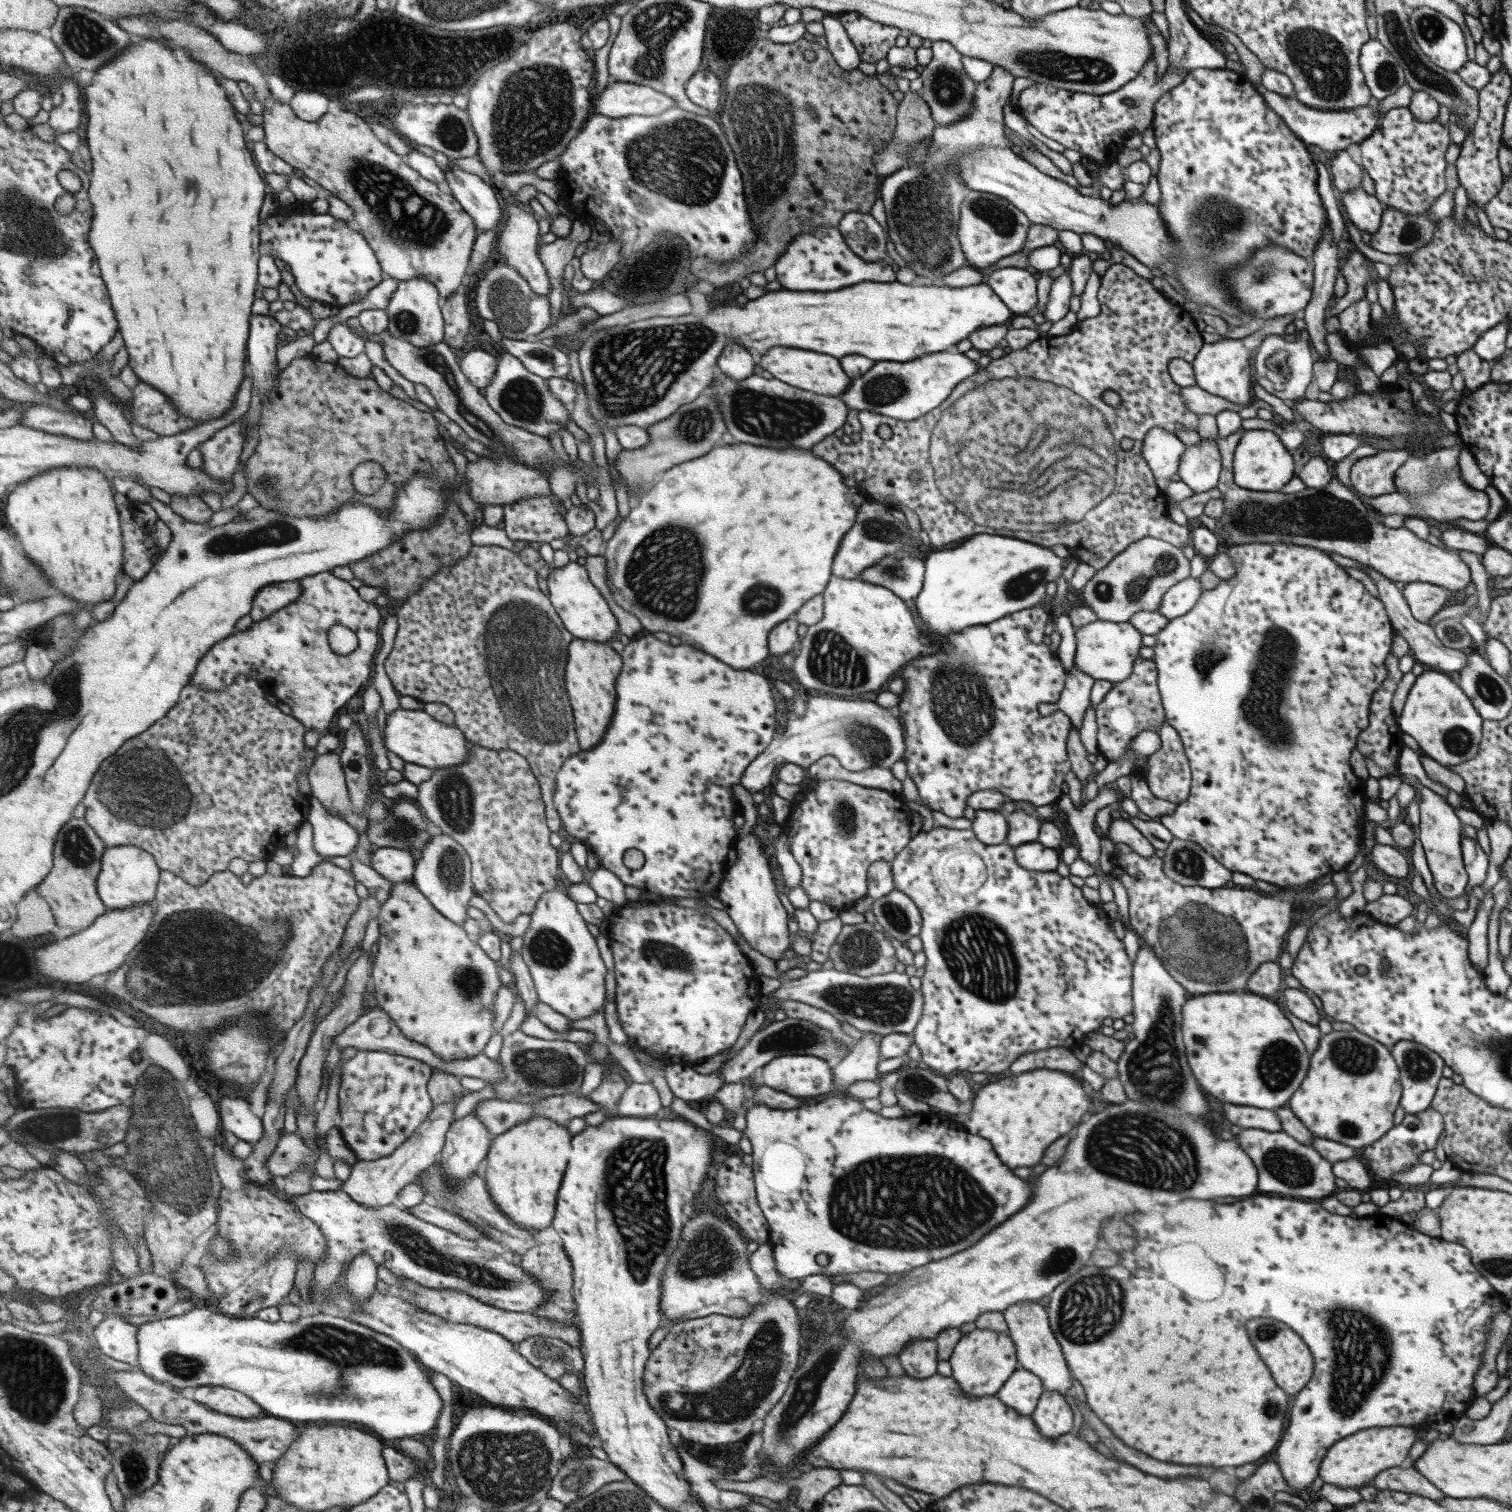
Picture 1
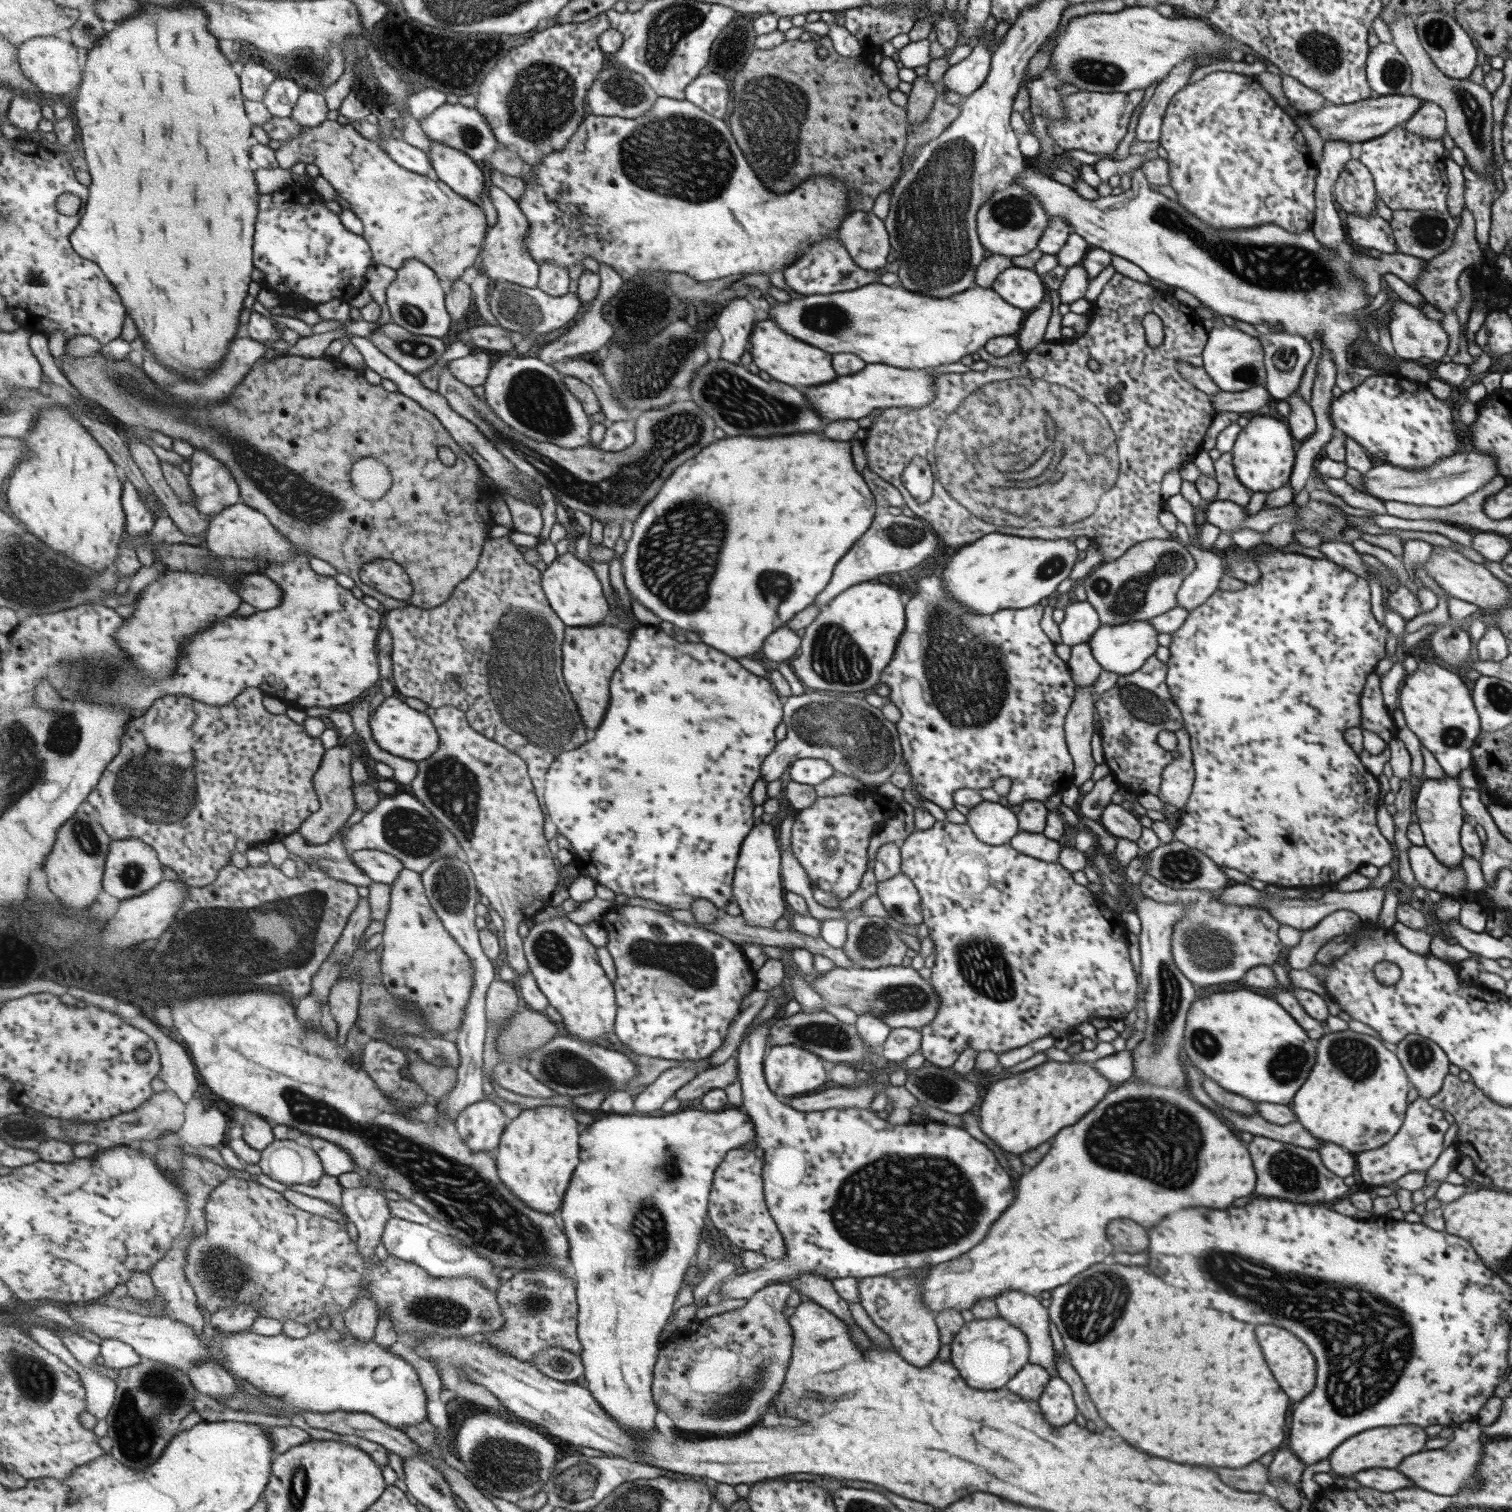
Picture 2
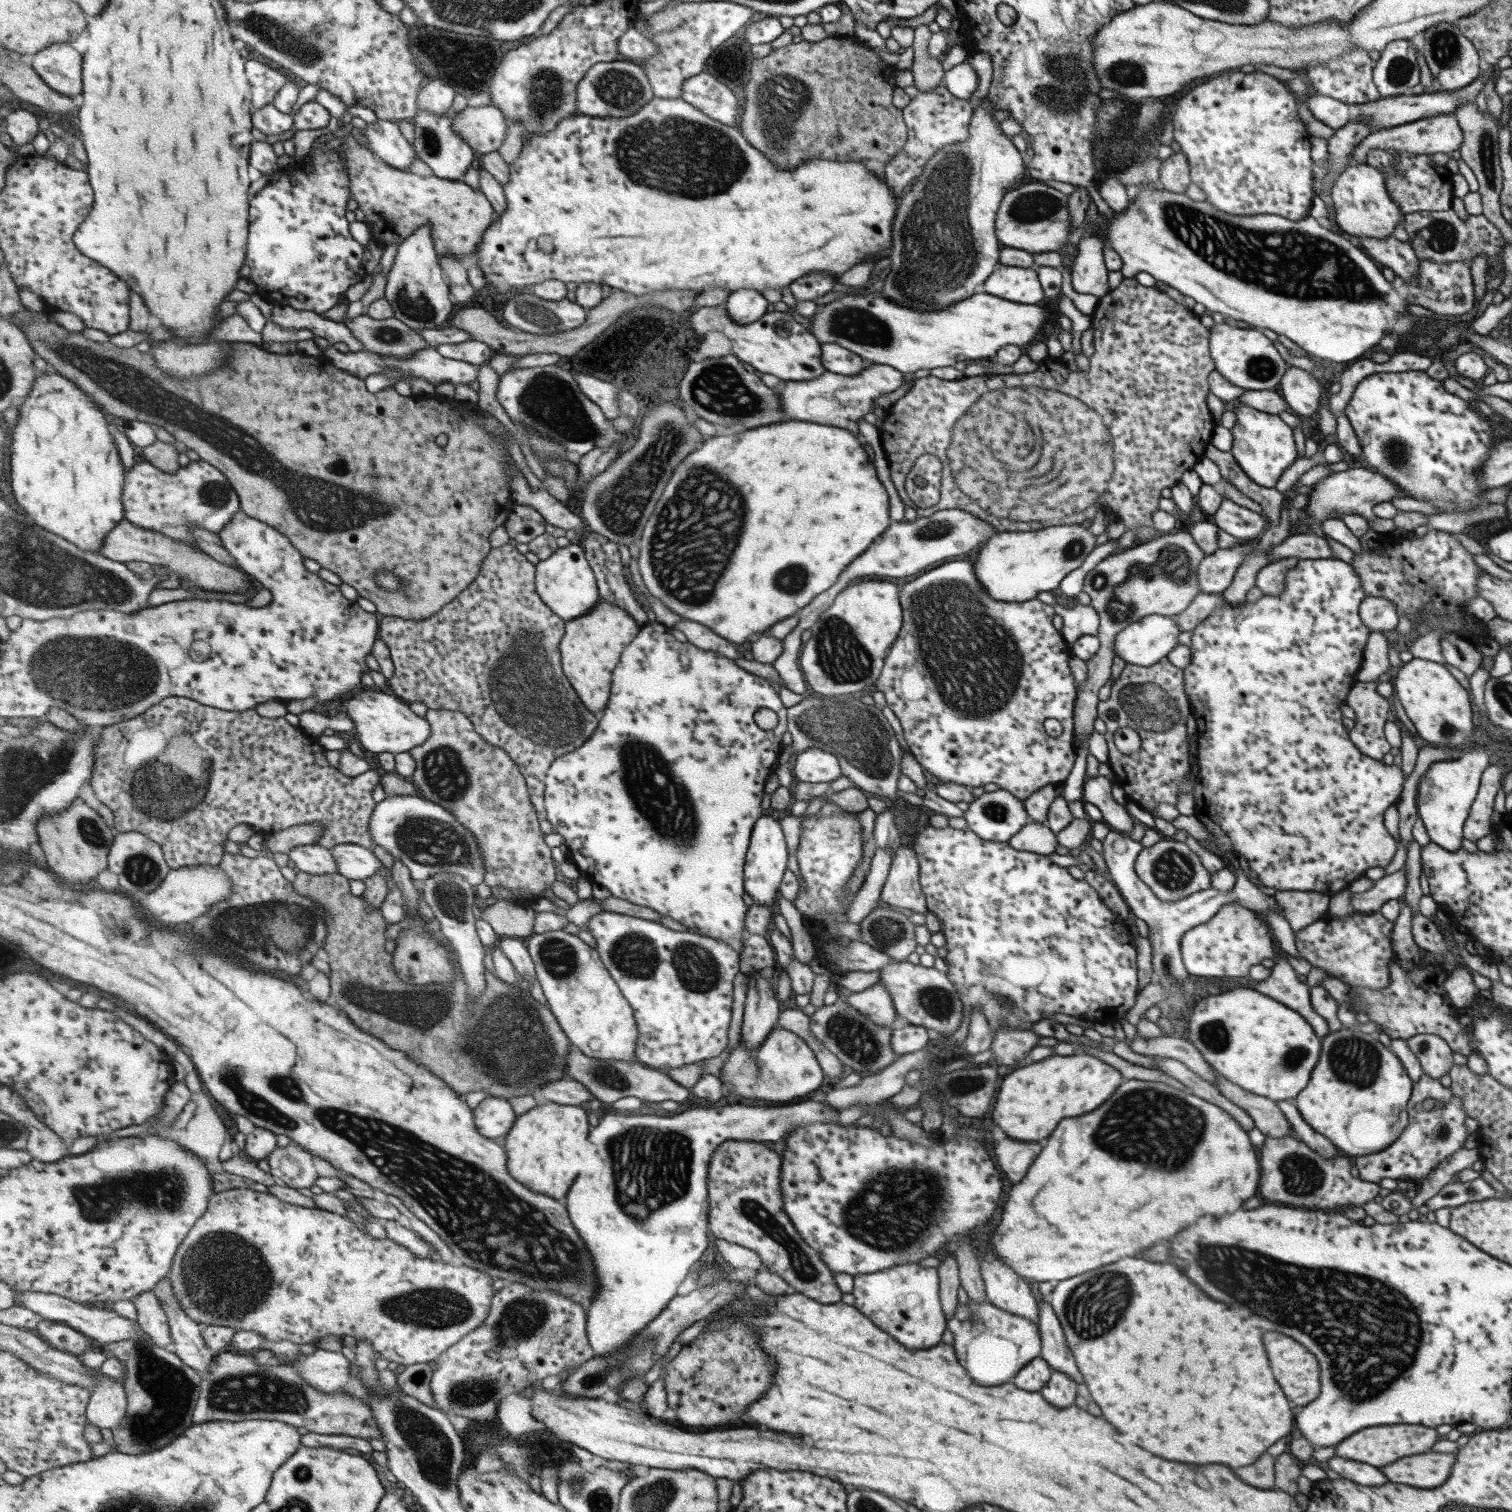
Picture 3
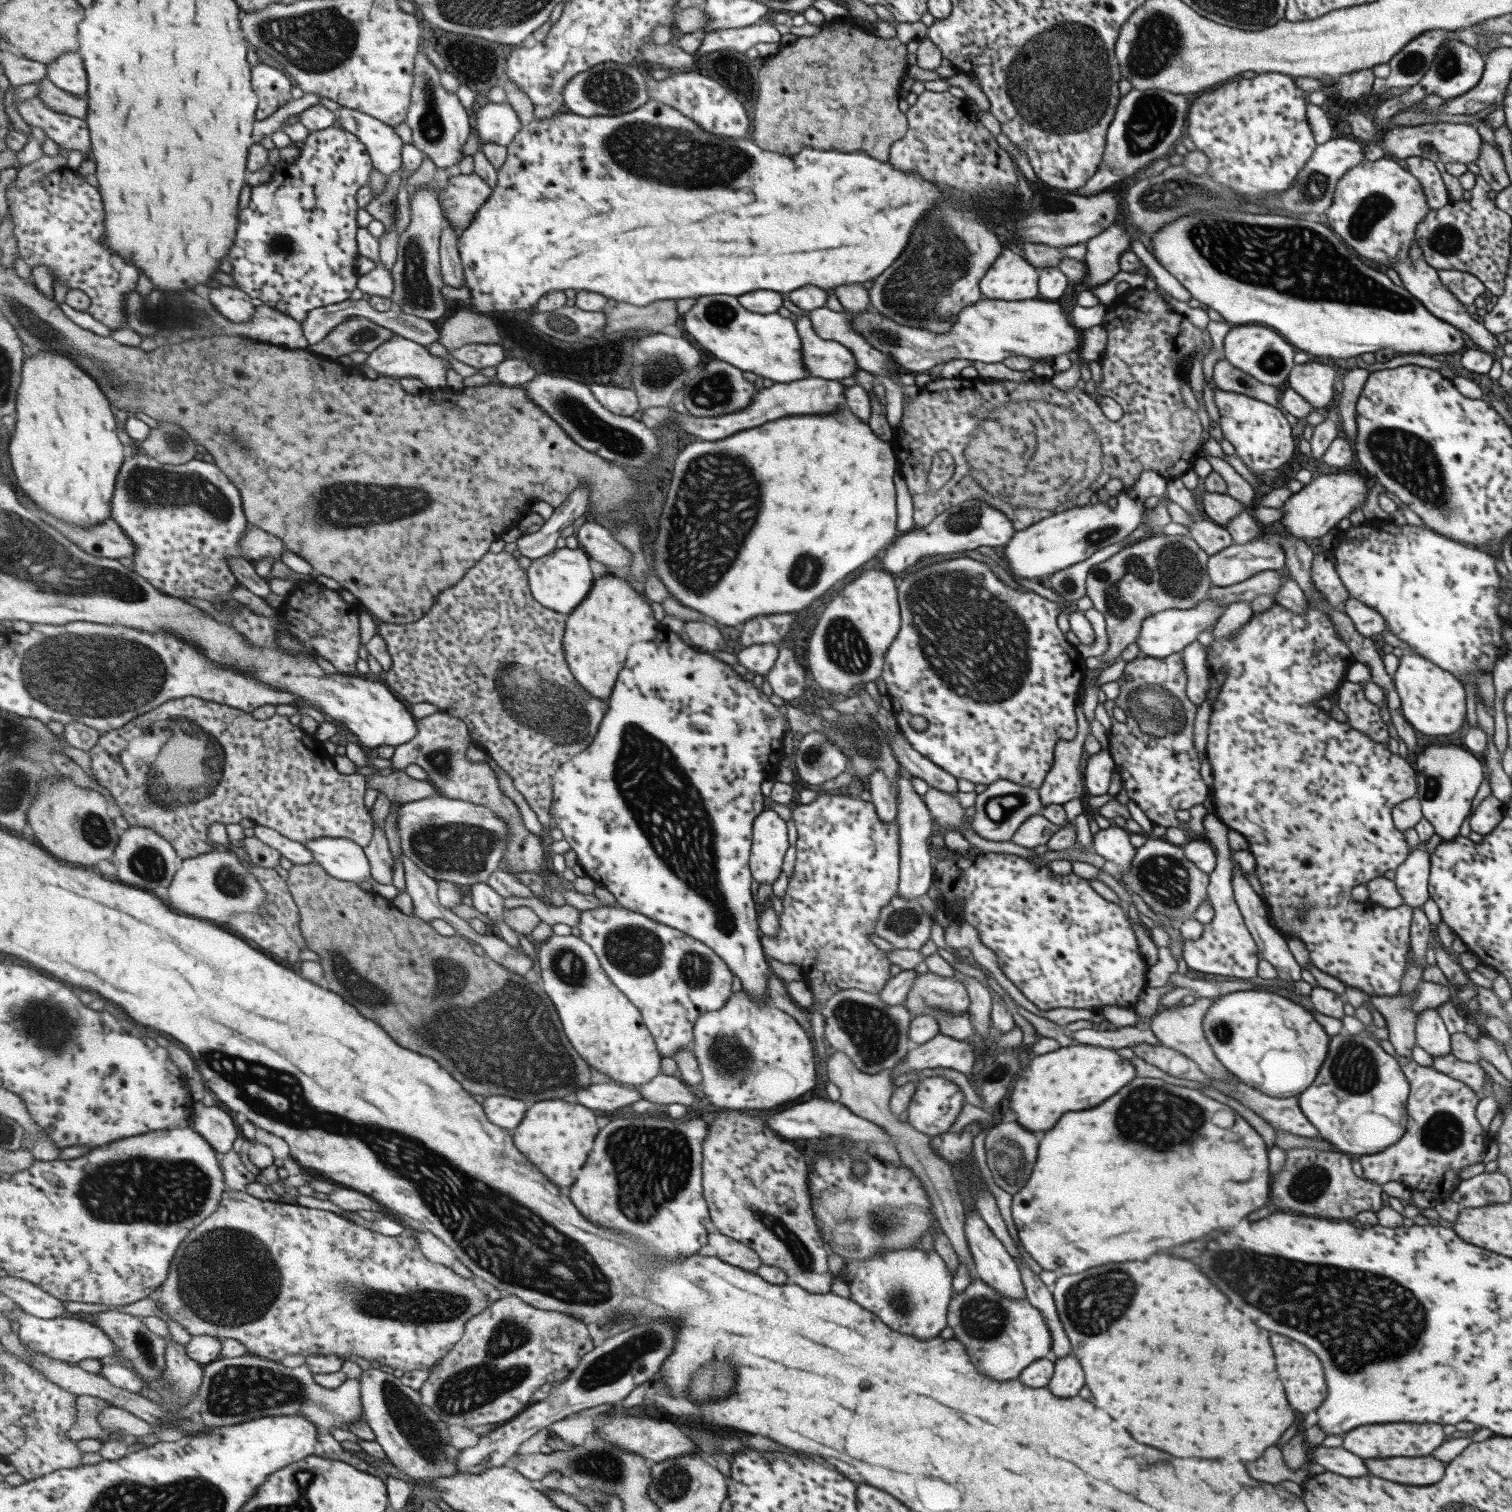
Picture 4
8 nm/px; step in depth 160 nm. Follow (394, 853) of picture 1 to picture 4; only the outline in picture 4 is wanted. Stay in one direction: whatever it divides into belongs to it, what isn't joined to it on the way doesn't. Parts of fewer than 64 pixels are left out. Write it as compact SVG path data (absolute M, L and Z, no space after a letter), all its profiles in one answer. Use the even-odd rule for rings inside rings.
M316 838L304 844L331 876L351 882L363 882L372 876L372 866L364 848L348 838Z

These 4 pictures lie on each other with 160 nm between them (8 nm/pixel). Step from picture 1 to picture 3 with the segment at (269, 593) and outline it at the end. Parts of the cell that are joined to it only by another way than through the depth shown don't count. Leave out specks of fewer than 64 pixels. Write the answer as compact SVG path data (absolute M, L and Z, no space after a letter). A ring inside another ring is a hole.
M123 520L111 530L100 552L106 558L115 559L117 562L148 562L150 565L163 565L174 570L182 580L195 582L195 587L201 590L221 593L233 593L244 595L248 590L253 590L253 581L249 581L249 574L243 569L227 566L201 548L193 547L185 539L171 539L157 531L137 527L133 523Z

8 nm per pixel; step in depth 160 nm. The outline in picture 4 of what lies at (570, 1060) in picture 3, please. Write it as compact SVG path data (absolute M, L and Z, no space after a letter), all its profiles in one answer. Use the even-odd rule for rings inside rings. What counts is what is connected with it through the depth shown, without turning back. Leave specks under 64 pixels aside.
M665 1074L659 1075L657 1078L653 1079L647 1084L635 1086L643 1094L644 1098L650 1100L651 1102L656 1102L657 1104L682 1104L685 1107L691 1106L695 1102L695 1094L691 1092L691 1088L687 1086L687 1082L681 1078L678 1074L673 1076L665 1076Z

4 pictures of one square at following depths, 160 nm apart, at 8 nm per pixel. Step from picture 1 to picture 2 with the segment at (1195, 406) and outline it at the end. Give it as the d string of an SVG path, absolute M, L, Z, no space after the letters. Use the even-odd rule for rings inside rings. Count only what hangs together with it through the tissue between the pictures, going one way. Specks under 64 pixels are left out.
M1254 386L1241 392L1219 391L1217 394L1210 396L1215 413L1236 412L1238 415L1241 412L1258 411L1259 408L1268 406L1271 399L1269 393L1262 386Z

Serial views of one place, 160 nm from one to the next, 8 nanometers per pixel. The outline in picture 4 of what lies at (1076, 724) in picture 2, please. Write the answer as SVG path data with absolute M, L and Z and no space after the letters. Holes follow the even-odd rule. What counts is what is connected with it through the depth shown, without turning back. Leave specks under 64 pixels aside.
M1153 534L1119 550L1113 557L1093 565L1085 580L1085 594L1092 602L1092 607L1103 615L1108 638L1107 651L1099 657L1085 658L1087 669L1106 668L1114 664L1120 653L1131 643L1136 642L1141 623L1148 617L1162 610L1187 610L1193 608L1199 601L1207 599L1209 590L1214 586L1206 571L1207 556L1189 536L1166 536Z

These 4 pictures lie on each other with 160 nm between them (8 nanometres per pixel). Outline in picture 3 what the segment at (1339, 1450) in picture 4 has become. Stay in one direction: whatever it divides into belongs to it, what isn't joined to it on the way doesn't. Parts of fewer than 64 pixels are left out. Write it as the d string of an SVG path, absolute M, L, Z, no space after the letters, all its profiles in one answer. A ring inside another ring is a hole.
M1333 1455L1326 1460L1326 1463L1341 1478L1351 1480L1361 1486L1379 1486L1387 1482L1385 1476L1377 1468L1361 1464L1361 1462L1353 1462L1353 1460L1345 1460L1345 1458Z

